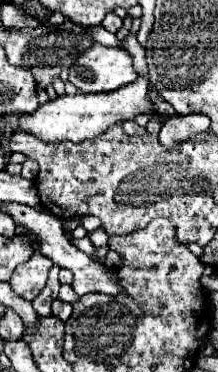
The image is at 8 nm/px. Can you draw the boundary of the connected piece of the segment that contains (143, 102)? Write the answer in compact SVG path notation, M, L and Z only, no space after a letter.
M127 35L123 39L123 47L131 53L135 59L135 69L139 73L139 79L127 87L121 87L119 91L107 93L107 95L87 95L87 93L77 93L77 95L63 95L57 97L55 101L47 101L45 105L39 105L39 109L31 115L23 115L17 119L17 125L23 131L33 133L35 137L47 141L47 143L57 143L57 141L73 141L81 143L85 139L93 139L95 135L101 135L109 125L125 119L135 119L139 113L145 113L149 117L159 117L151 111L153 101L147 97L149 93L149 81L147 81L147 63L145 63L145 49L137 43L137 35Z

